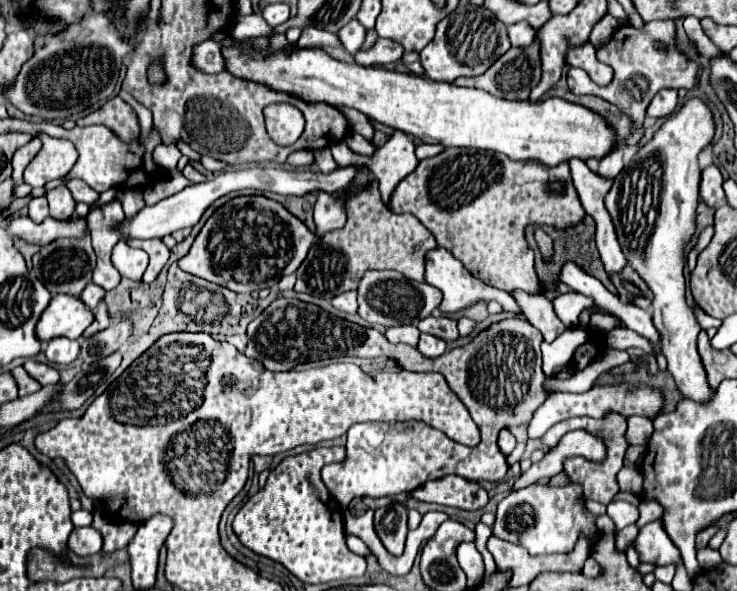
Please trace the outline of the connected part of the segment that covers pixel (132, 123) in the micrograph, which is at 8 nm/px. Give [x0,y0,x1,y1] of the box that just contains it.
[77,97,139,141]

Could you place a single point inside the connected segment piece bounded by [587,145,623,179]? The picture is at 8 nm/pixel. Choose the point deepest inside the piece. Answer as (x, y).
(608, 167)

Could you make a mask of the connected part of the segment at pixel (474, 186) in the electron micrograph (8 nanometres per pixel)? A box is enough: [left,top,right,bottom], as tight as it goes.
[389,147,585,295]

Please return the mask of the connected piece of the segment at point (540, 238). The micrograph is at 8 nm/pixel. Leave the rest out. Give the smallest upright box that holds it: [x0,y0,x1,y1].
[535,229,553,259]

